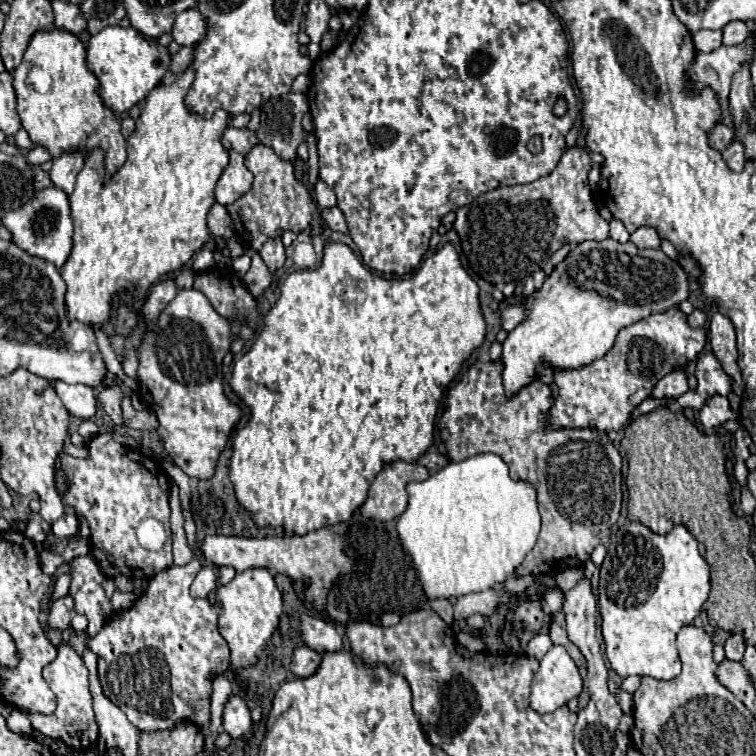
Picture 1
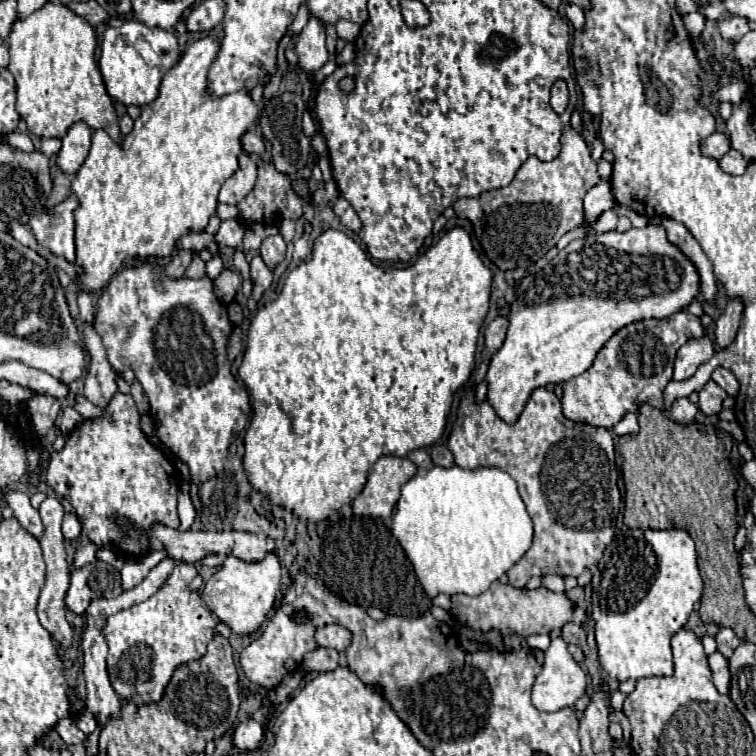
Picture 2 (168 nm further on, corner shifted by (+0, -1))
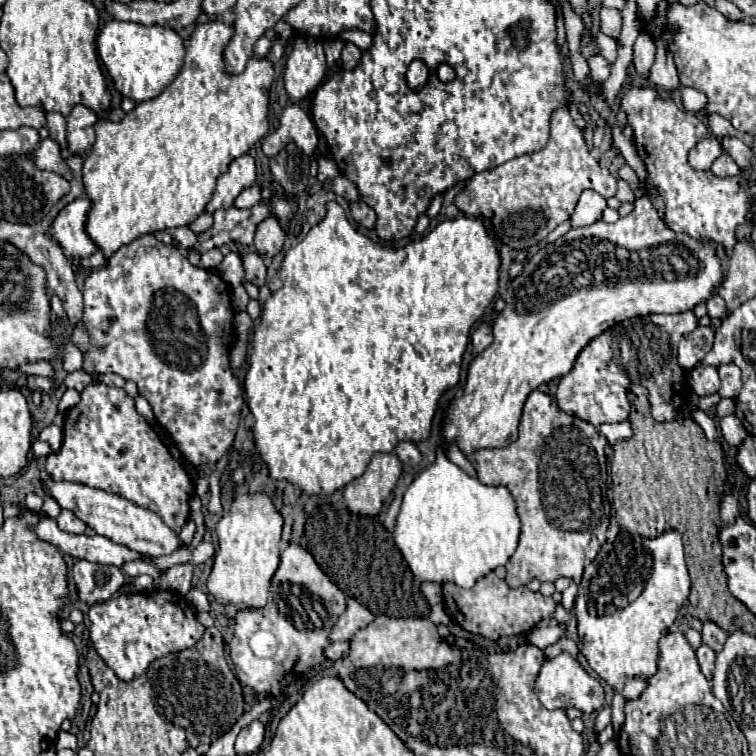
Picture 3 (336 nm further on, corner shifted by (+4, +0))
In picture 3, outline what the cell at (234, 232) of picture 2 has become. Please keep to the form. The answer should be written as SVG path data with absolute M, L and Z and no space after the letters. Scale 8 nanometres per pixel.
M190 227L174 229L172 237L178 241L178 247L192 247L196 243L196 233Z

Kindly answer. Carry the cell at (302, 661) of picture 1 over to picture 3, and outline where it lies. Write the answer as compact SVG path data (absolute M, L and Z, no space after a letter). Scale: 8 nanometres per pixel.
M332 643L332 645L328 645L328 647L324 649L324 657L334 663L336 659L348 655L348 649L350 649L348 643Z

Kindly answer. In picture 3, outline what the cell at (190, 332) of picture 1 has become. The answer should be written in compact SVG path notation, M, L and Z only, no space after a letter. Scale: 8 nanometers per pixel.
M142 235L134 243L130 243L126 247L120 247L108 259L108 263L104 267L90 271L84 277L82 295L84 295L84 317L82 317L82 321L84 321L84 325L86 325L88 333L90 333L90 343L92 343L90 351L84 357L84 371L88 371L88 373L116 373L116 375L122 375L124 379L132 379L134 383L138 383L138 393L148 399L158 425L168 431L172 443L180 449L184 459L198 471L200 471L202 465L210 465L212 467L222 457L222 453L226 453L226 449L230 449L230 445L234 441L234 435L236 435L236 427L240 423L240 409L244 405L240 383L232 375L230 361L228 361L230 343L234 341L234 329L232 329L234 311L230 307L228 285L220 279L220 275L216 271L206 271L206 269L190 265L188 259L180 253L178 247L164 245L154 235Z

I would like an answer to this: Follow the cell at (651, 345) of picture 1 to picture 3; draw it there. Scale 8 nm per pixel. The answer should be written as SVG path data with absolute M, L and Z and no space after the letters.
M684 311L676 315L646 315L646 317L634 317L634 319L616 323L614 327L610 327L608 331L592 339L576 357L576 365L572 367L572 371L560 379L558 391L556 391L558 407L566 413L576 415L578 419L592 423L594 427L600 427L602 423L620 423L628 419L628 399L626 399L628 387L632 383L638 383L648 389L648 401L652 405L652 417L656 421L676 419L684 403L684 391L688 389L686 373L676 361L676 347L678 347L678 341L686 333L692 333L696 327L698 327L698 319L692 311Z

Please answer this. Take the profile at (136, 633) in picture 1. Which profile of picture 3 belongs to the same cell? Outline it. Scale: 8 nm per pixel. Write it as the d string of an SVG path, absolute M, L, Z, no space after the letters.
M138 593L138 595L116 595L104 603L90 607L88 631L96 653L104 663L122 679L134 681L146 673L152 661L180 649L194 647L202 635L204 625L198 623L196 613L184 603L182 607L168 597L168 593Z

